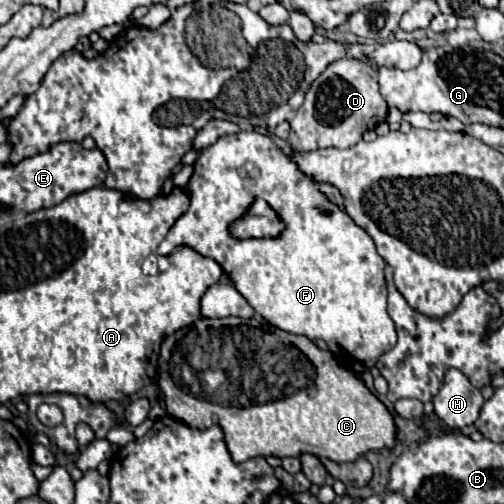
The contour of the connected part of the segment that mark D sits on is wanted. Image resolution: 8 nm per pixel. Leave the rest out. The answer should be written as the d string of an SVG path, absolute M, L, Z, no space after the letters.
M357 59L333 61L305 93L305 103L291 119L289 143L297 151L313 151L321 147L347 149L363 139L363 133L375 129L387 119L387 103L379 93L377 71L369 63Z

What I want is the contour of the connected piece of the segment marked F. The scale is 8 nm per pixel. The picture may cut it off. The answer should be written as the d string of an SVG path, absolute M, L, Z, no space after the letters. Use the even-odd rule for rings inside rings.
M241 131L221 137L207 147L195 161L195 173L189 179L187 193L191 197L189 209L169 229L165 241L159 245L159 255L167 255L175 245L189 245L205 257L221 263L237 291L251 303L255 313L283 331L305 335L311 341L323 339L329 351L343 359L341 363L357 375L371 371L385 351L397 343L395 325L387 315L387 287L385 287L385 261L375 251L369 235L353 223L353 219L321 195L313 179L301 175L297 165L275 147L275 143L261 133ZM255 197L263 197L285 221L285 231L277 239L233 239L229 223L239 219L253 203Z

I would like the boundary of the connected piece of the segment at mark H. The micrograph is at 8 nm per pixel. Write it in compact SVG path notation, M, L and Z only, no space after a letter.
M449 369L445 373L445 385L433 399L435 415L449 427L449 429L463 429L473 425L479 417L483 407L483 397L477 387L461 375L457 369Z

